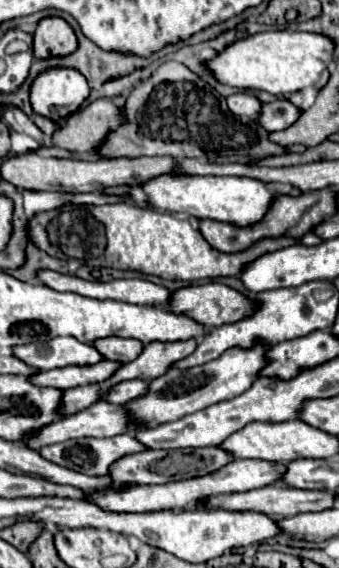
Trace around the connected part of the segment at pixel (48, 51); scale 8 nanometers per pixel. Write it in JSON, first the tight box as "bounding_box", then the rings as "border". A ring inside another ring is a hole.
{"bounding_box":[35,18,77,58],"border":[[[45,18],[35,30],[35,58],[65,58],[77,50],[77,38],[61,18]]]}

